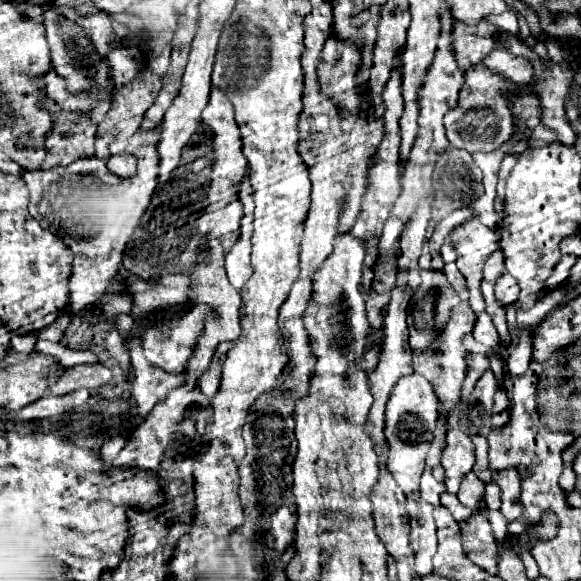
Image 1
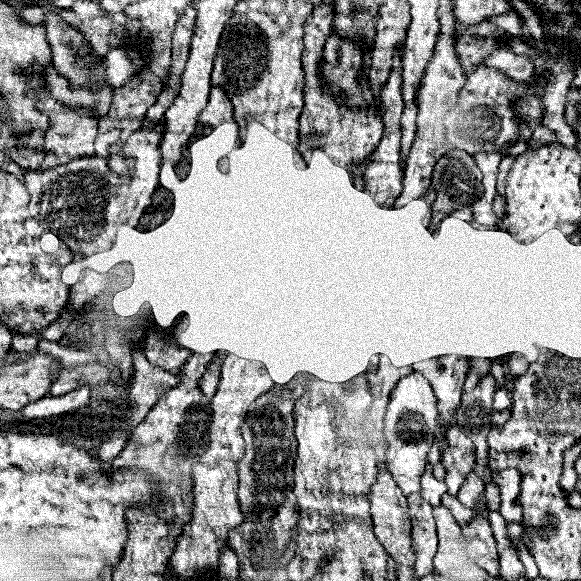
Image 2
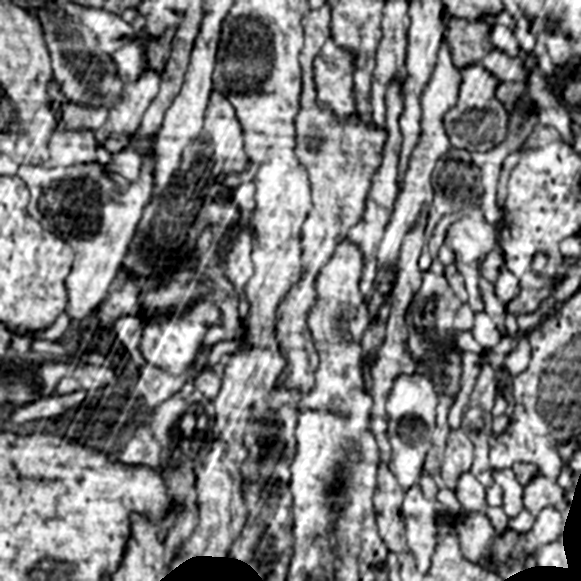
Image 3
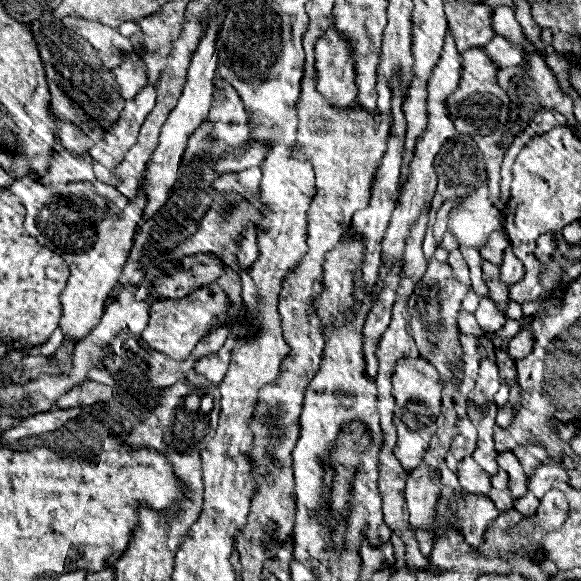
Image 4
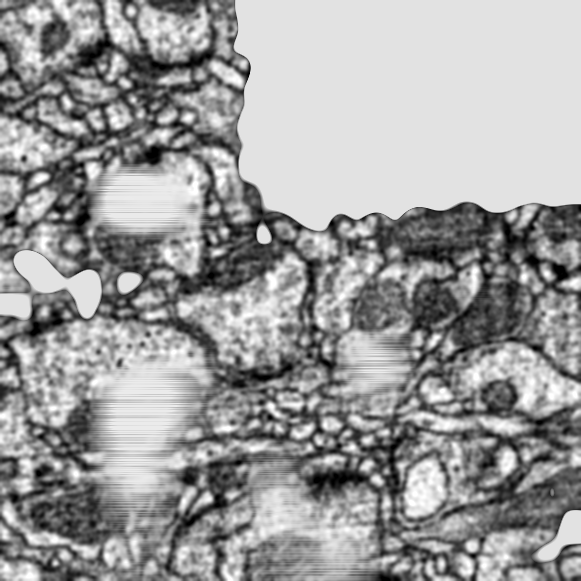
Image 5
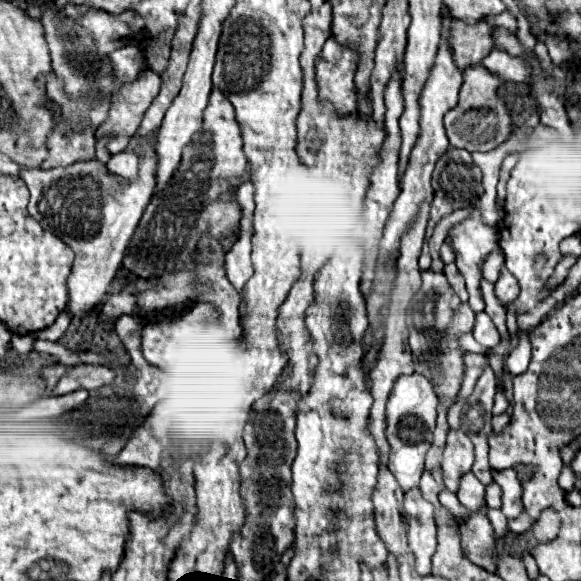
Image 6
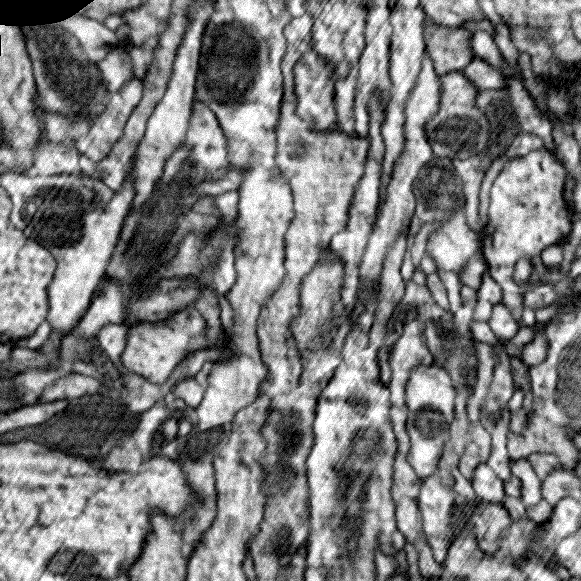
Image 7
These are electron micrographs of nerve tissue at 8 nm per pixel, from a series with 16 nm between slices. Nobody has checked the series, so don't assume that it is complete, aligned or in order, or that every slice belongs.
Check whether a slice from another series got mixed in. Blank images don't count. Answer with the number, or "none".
5

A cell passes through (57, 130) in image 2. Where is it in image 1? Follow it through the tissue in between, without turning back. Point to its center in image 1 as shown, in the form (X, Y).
(71, 136)

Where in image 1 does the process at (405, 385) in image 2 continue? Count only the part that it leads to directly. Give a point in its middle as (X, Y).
(411, 416)

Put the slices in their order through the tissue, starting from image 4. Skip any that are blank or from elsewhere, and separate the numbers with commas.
4, 7, 3, 6, 1, 2

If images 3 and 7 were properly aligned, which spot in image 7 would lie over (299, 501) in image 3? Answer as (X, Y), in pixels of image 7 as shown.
(317, 493)

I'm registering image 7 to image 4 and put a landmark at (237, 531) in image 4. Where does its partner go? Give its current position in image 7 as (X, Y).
(251, 538)

